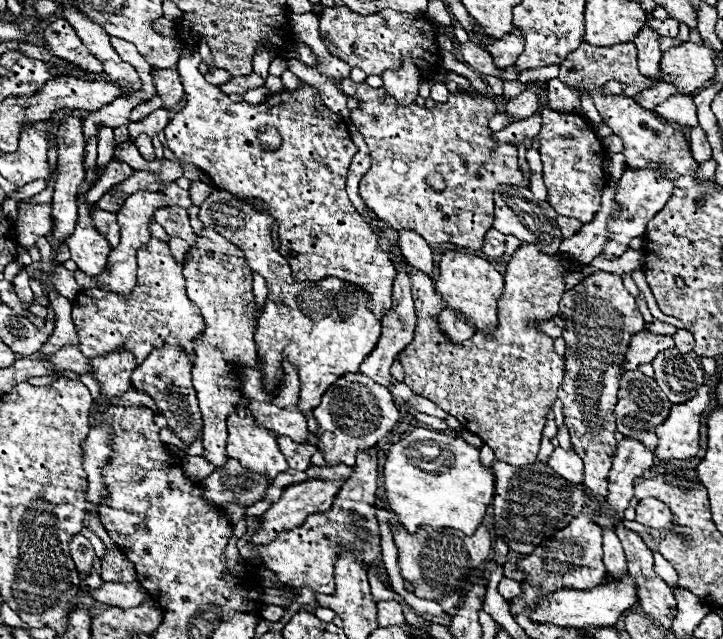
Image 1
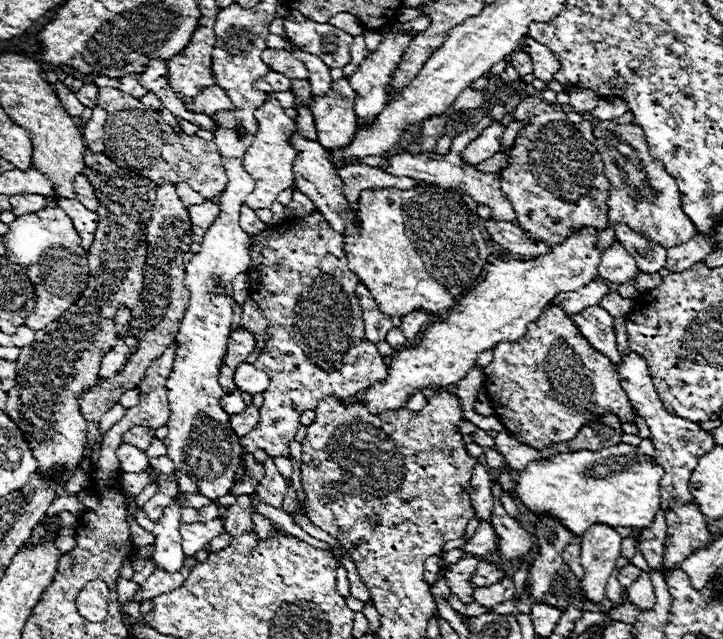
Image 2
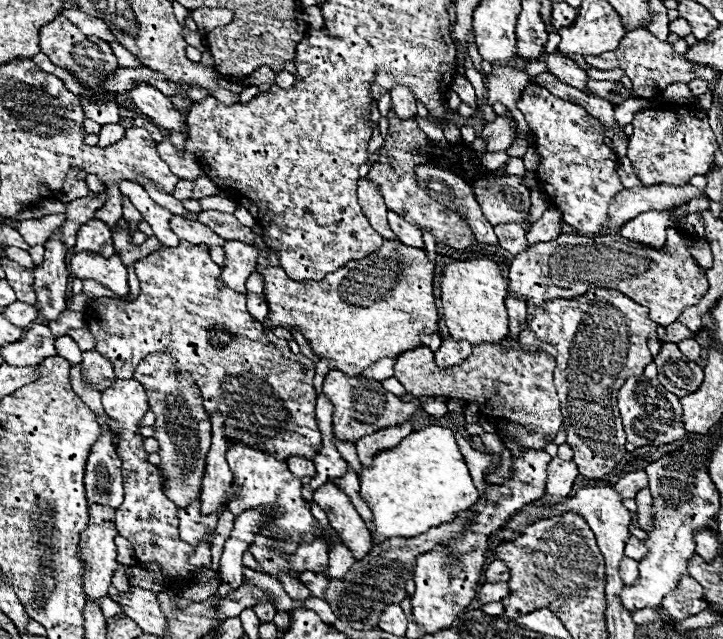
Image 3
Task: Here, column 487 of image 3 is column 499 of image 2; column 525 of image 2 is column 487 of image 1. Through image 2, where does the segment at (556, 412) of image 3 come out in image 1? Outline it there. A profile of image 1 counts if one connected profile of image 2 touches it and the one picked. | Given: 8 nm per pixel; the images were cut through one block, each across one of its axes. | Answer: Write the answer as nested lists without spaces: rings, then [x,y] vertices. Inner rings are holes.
[[[522,244],[508,262],[506,274],[504,274],[504,294],[498,300],[498,328],[492,334],[476,334],[470,340],[462,344],[452,344],[440,330],[438,330],[438,314],[446,308],[440,296],[436,296],[432,278],[424,272],[418,272],[416,268],[410,268],[408,262],[404,262],[404,268],[412,282],[412,296],[418,312],[418,326],[414,340],[404,348],[402,366],[404,366],[404,382],[418,394],[434,404],[438,404],[444,412],[458,418],[460,424],[476,422],[472,430],[478,434],[484,444],[488,444],[496,460],[506,462],[510,466],[528,466],[536,462],[542,430],[546,426],[546,416],[552,410],[556,402],[556,390],[558,384],[564,380],[564,358],[554,352],[554,340],[534,328],[534,320],[550,320],[558,314],[558,302],[566,292],[566,278],[580,272],[582,266],[574,264],[574,260],[568,260],[564,256],[556,254],[544,254],[534,244]]]

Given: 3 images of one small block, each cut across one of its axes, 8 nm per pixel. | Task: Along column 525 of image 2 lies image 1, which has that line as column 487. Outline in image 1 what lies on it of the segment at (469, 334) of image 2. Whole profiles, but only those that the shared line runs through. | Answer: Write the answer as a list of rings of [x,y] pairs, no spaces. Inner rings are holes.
[[[448,250],[446,254],[442,254],[438,264],[436,292],[442,296],[442,300],[450,310],[456,310],[458,314],[466,316],[474,324],[476,332],[490,334],[490,330],[498,326],[496,302],[502,296],[502,290],[504,290],[504,278],[488,260],[476,254],[456,252],[456,250]]]

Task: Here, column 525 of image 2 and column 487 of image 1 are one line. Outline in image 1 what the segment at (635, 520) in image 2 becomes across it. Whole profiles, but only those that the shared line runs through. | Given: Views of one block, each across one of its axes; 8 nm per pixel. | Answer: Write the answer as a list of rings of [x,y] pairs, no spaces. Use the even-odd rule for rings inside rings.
[[[416,428],[406,438],[392,444],[386,454],[384,494],[386,504],[408,532],[434,526],[472,534],[480,526],[486,506],[492,502],[494,474],[480,464],[478,448],[468,446],[462,438]]]

